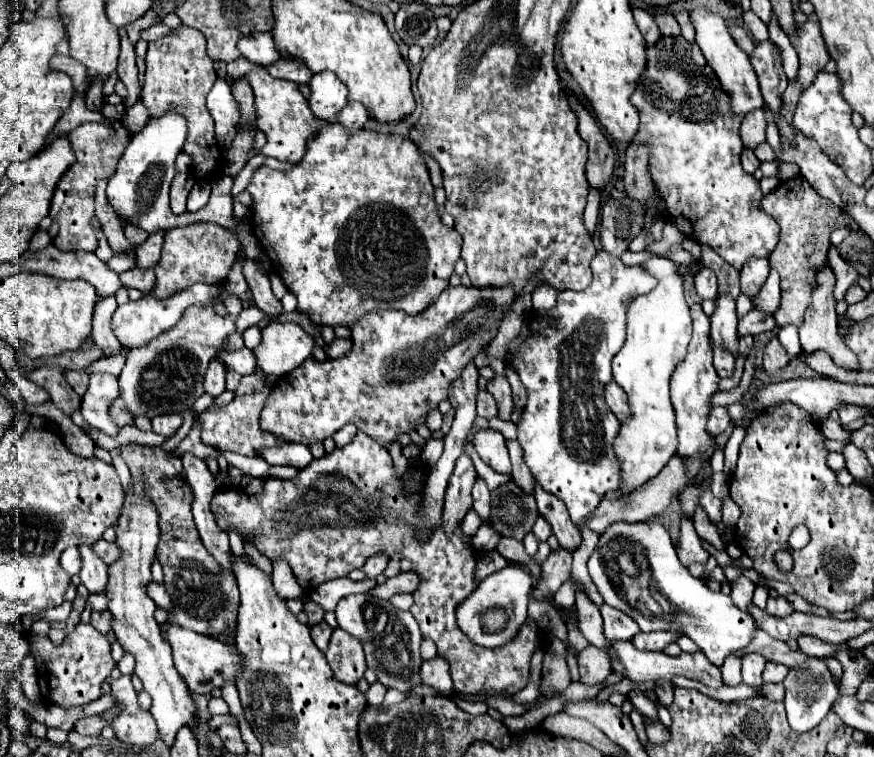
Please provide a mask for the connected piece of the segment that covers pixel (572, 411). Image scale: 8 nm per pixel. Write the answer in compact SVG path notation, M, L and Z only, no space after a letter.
M598 251L596 257L592 259L592 273L594 273L594 281L590 287L586 287L584 291L560 291L558 293L558 301L556 305L550 309L550 311L538 311L536 313L536 321L538 325L526 325L524 327L524 333L518 335L516 339L512 339L508 345L506 345L506 355L504 355L504 363L514 369L526 389L526 405L524 405L524 411L522 411L522 421L518 423L518 443L522 447L522 459L526 463L526 467L530 469L532 477L538 481L538 485L556 495L560 501L564 501L568 513L570 513L570 519L578 525L582 519L586 519L596 507L598 503L602 501L604 493L606 491L614 491L618 487L618 479L620 479L620 473L618 473L618 463L612 455L612 439L616 437L616 431L620 427L620 421L616 419L616 415L608 409L608 405L604 403L604 385L608 381L612 381L612 369L610 369L610 363L612 363L612 355L616 355L616 351L620 351L620 347L624 345L624 331L626 331L626 309L628 305L634 301L634 297L638 295L644 295L646 291L652 291L656 287L656 279L652 275L648 275L646 269L642 267L626 267L620 257L616 255L608 255L606 251Z

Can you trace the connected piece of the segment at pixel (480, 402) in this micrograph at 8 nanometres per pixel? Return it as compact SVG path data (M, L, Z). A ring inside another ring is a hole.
M480 389L476 395L476 411L484 419L496 417L496 401L492 399L492 395L486 389Z

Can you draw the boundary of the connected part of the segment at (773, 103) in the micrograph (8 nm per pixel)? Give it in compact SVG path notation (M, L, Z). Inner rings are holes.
M770 41L756 43L756 47L754 47L752 55L750 55L750 63L752 63L752 67L754 67L756 75L758 75L764 101L772 109L772 113L776 117L780 135L792 139L794 137L794 129L778 113L780 103L782 103L782 93L784 93L784 89L788 85L788 79L786 79L786 75L782 71L782 65L780 65L778 49Z

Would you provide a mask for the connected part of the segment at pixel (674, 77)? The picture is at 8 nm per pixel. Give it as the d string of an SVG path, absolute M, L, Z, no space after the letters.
M662 37L656 47L648 47L648 67L630 101L640 111L640 129L634 137L634 143L646 143L650 147L650 175L662 193L668 219L688 221L674 223L678 231L700 245L712 247L738 271L750 257L768 257L778 243L778 227L776 221L760 207L764 197L760 183L740 165L740 151L744 145L738 129L742 115L730 113L730 99L724 95L724 91L720 91L716 75L712 75L712 69L708 67L700 47L688 43L684 37Z

